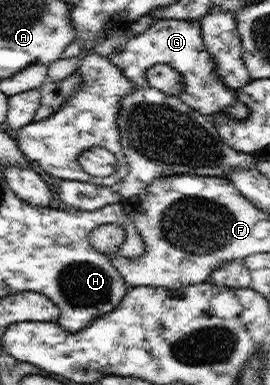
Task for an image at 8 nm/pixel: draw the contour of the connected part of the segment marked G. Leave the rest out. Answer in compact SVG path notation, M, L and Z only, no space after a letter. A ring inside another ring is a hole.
M168 17L156 19L142 34L131 36L127 44L120 48L120 52L112 53L109 58L126 78L141 88L149 85L146 72L152 66L160 64L172 66L182 78L183 90L177 97L202 116L211 117L237 101L237 92L229 90L223 84L216 70L214 58L206 52L200 19L176 20Z

